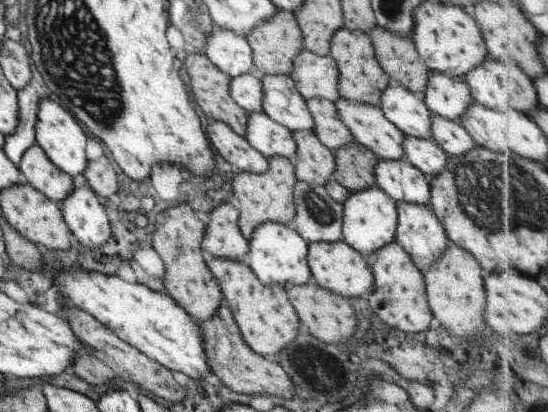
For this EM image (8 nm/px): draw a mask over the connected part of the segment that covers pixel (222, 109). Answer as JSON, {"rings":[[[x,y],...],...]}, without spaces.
{"rings":[[[187,53],[184,62],[179,65],[185,67],[186,74],[188,74],[190,92],[192,92],[196,104],[200,106],[200,110],[204,112],[204,115],[212,121],[225,123],[235,134],[244,137],[248,113],[243,108],[240,108],[230,97],[230,93],[228,93],[230,77],[218,70],[203,53]]]}

